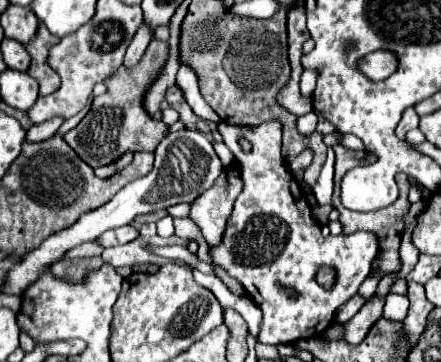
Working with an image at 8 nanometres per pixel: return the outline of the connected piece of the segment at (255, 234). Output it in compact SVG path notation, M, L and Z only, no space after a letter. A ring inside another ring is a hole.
M268 120L254 128L220 122L218 132L236 158L244 190L234 202L234 210L220 244L210 246L208 254L218 268L226 270L246 288L248 296L252 296L256 306L262 310L264 322L258 342L292 344L300 338L316 338L334 322L336 310L358 292L360 284L370 274L372 262L378 254L378 238L374 232L330 234L326 238L320 234L320 224L312 218L310 204L306 202L290 166L282 158L280 120ZM240 136L246 136L252 144L248 154L244 154L238 146ZM324 266L334 268L336 274L342 276L342 280L334 282L334 290L326 290L316 282L316 274ZM306 278L308 286L294 286ZM276 282L292 286L300 292L308 290L308 294L288 298L286 294L280 294Z

